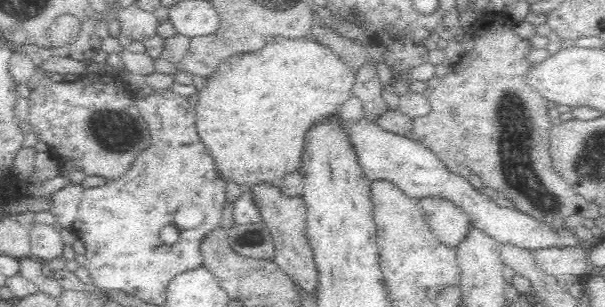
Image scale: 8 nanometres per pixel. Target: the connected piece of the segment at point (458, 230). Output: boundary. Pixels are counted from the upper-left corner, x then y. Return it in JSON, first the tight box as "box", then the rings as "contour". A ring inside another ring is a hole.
{"box":[421,199,475,250],"contour":[[[421,199],[425,221],[439,242],[457,250],[475,228],[469,214],[443,199]]]}

